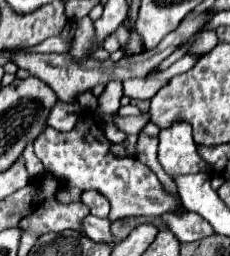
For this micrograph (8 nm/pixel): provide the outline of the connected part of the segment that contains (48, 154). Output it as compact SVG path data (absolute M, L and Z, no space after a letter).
M46 128L34 140L34 154L40 158L44 168L54 176L62 178L66 186L80 190L98 190L110 202L108 219L111 222L126 216L160 216L164 212L178 210L178 200L168 196L158 182L156 174L130 156L116 156L112 152L114 142L110 142L100 128L100 136L88 136L78 128L70 132L60 132L56 128Z

